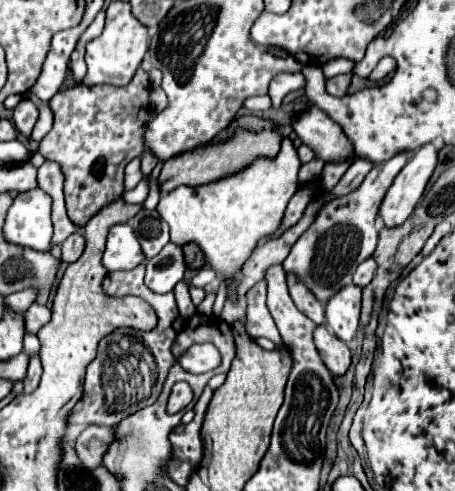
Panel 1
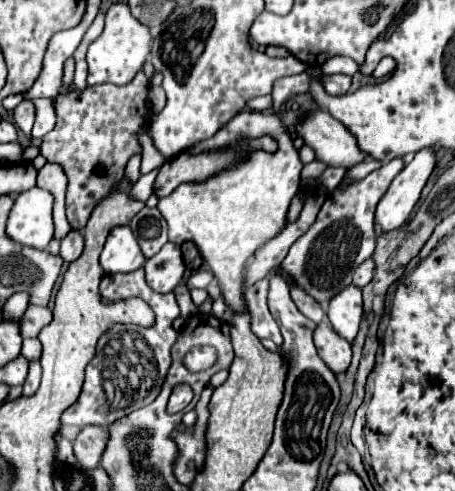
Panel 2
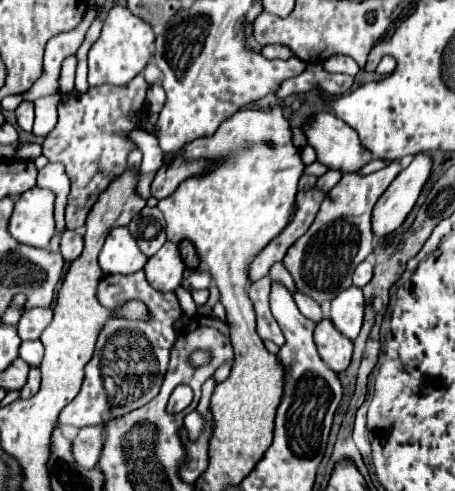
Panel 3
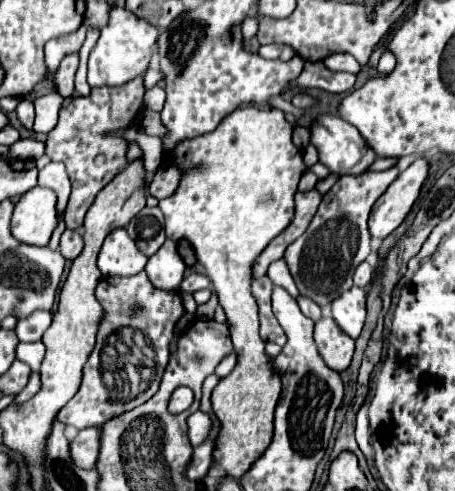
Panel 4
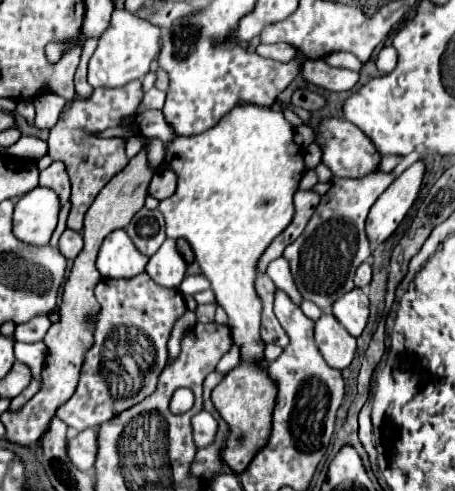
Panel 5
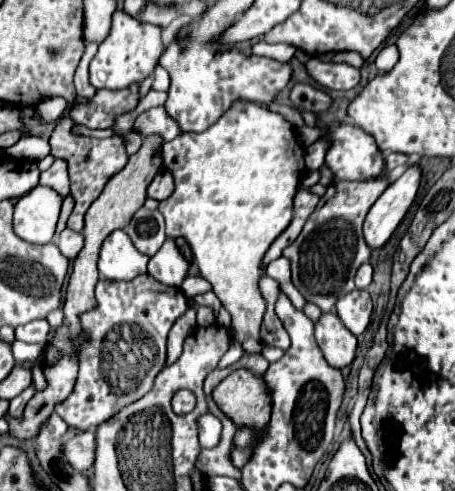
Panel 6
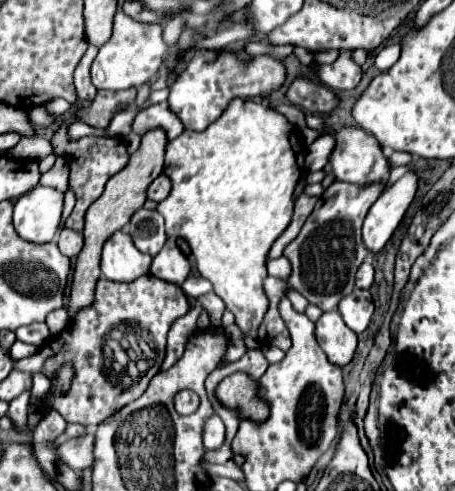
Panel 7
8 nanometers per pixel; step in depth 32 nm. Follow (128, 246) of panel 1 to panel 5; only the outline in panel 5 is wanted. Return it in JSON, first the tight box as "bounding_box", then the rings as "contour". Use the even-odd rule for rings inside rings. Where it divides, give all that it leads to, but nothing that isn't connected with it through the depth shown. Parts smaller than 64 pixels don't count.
{"bounding_box":[98,230,148,278],"contour":[[[114,230],[98,254],[98,270],[104,278],[134,278],[144,272],[148,256],[138,252],[124,230]]]}

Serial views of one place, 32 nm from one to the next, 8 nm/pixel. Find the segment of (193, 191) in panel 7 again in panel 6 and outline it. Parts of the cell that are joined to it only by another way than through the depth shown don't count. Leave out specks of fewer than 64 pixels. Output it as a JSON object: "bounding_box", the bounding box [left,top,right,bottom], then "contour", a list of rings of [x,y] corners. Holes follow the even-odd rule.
{"bounding_box":[158,100,304,352],"contour":[[[236,100],[222,116],[216,124],[212,124],[212,128],[196,134],[196,132],[184,132],[180,136],[176,136],[172,142],[166,142],[164,144],[164,150],[162,150],[162,158],[164,158],[164,168],[172,174],[174,178],[174,192],[170,198],[162,200],[158,210],[162,212],[162,216],[166,218],[166,236],[170,238],[184,238],[190,248],[192,248],[192,254],[194,254],[194,260],[200,268],[200,274],[212,284],[212,290],[214,294],[220,298],[222,306],[232,314],[232,326],[236,328],[236,338],[242,342],[244,346],[244,352],[262,352],[262,344],[260,344],[260,324],[262,324],[262,316],[266,312],[266,302],[264,302],[264,296],[260,292],[260,278],[264,276],[264,254],[266,250],[270,248],[270,244],[286,230],[286,226],[290,224],[292,220],[292,198],[296,194],[296,186],[304,174],[304,148],[298,144],[298,138],[296,138],[296,130],[294,126],[278,112],[272,112],[268,106],[262,106],[262,104],[256,104],[256,102],[248,102],[248,100]]]}

